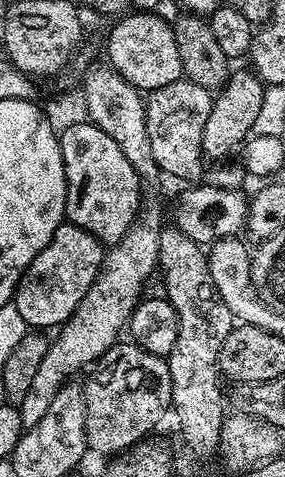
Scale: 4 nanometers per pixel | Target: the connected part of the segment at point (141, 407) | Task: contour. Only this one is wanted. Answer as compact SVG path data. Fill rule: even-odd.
M120 340L109 347L87 376L87 382L82 383L85 436L92 455L115 456L131 450L148 437L147 433L162 420L163 413L171 410L171 381L166 358L145 352L145 348L130 340Z

